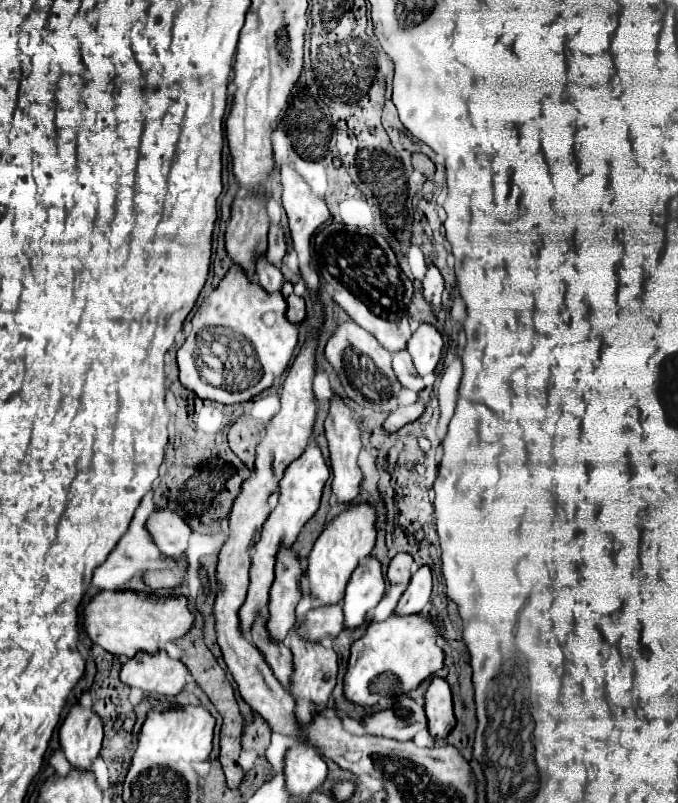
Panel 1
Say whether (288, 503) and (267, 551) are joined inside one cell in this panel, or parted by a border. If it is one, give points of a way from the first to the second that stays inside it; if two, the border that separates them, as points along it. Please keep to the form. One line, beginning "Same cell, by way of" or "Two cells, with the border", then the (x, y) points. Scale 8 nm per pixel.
Same cell, by way of (278, 527)

